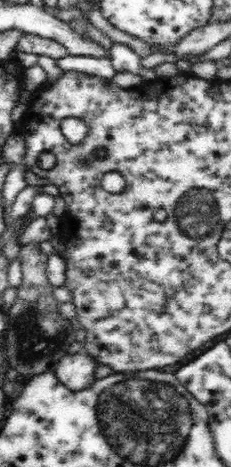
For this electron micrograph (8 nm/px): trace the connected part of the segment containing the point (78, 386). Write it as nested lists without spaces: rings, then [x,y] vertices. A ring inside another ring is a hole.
[[[92,352],[67,353],[56,366],[55,374],[72,391],[83,390],[96,381],[95,369],[98,365],[99,359]]]

